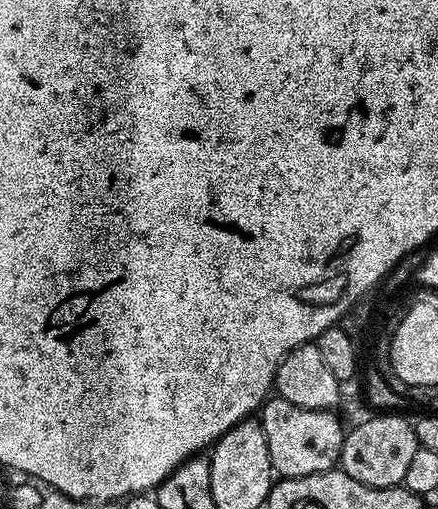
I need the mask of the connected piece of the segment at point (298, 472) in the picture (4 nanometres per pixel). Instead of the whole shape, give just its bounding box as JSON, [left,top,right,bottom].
[261,395,345,479]

